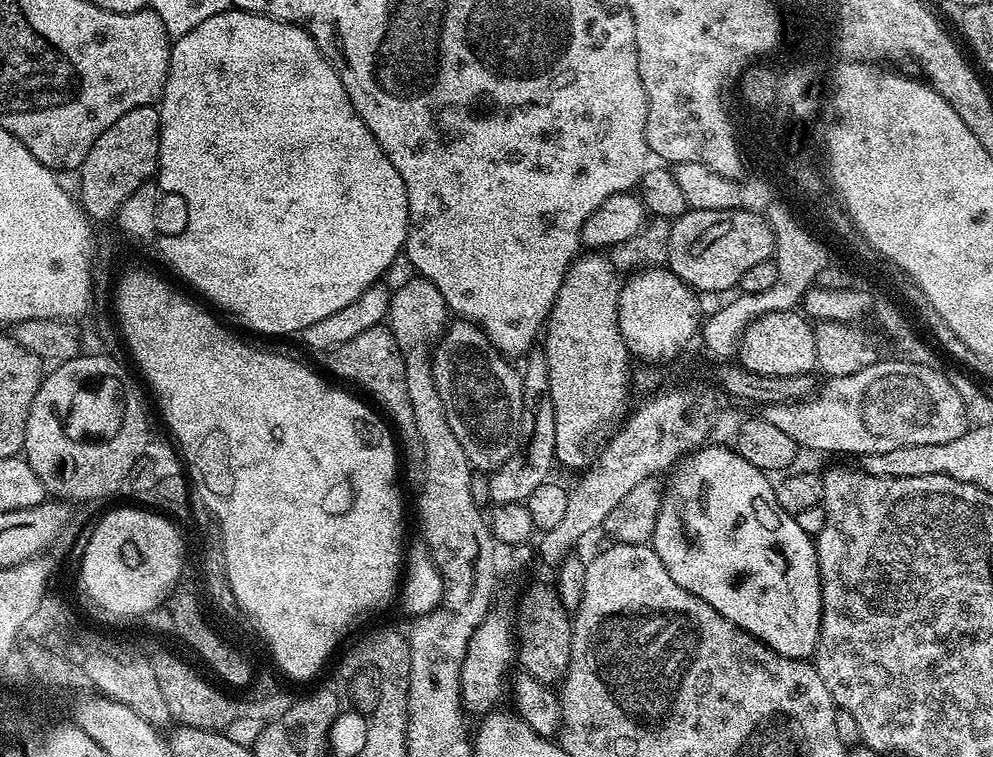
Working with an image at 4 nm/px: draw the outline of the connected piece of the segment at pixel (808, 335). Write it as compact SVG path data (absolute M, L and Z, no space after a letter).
M796 310L758 316L745 327L744 336L738 345L738 364L758 375L791 378L804 376L818 364L813 329L813 325Z

